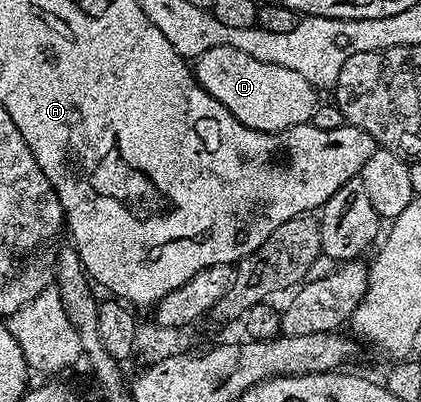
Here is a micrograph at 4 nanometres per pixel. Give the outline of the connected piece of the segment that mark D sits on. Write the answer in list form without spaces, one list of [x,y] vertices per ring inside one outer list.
[[[211,48],[195,59],[195,77],[235,120],[255,130],[280,132],[293,126],[306,125],[312,119],[313,109],[319,104],[318,91],[299,72],[279,68],[279,64],[263,64],[239,48]]]

